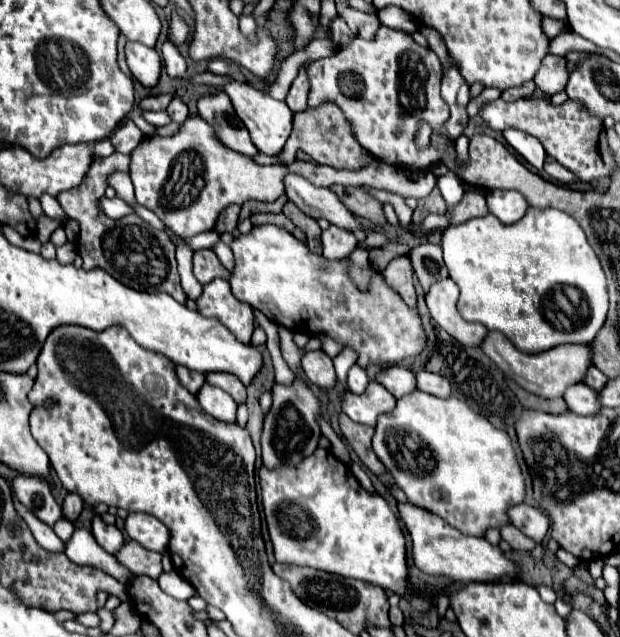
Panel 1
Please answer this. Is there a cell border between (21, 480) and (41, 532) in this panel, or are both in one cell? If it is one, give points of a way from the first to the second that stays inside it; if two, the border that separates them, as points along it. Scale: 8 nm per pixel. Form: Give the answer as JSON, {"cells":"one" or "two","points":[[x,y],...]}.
{"cells":"two","points":[[13,494],[28,509],[31,509],[32,513],[40,521],[53,527]]}

